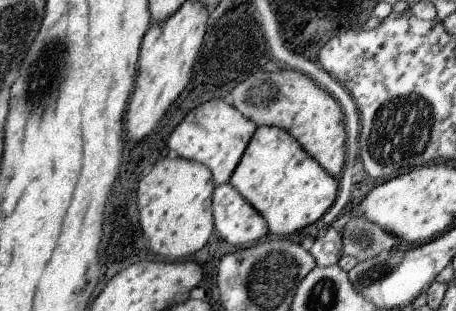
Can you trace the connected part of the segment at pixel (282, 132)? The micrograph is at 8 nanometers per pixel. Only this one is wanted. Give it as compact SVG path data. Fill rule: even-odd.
M276 126L256 127L245 154L231 175L230 183L263 216L273 234L291 234L317 222L334 203L338 188L338 181L314 158L307 155L303 147L285 129Z

